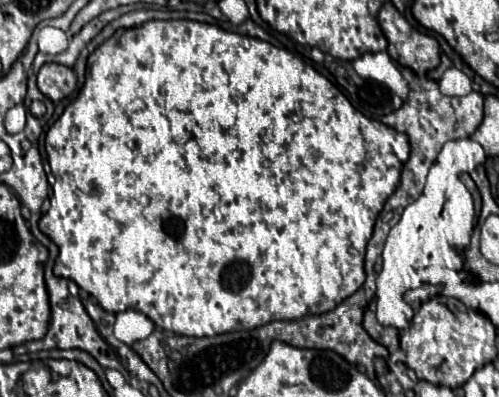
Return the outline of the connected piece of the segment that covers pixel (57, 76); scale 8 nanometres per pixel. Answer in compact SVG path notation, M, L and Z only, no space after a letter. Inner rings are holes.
M46 63L42 65L38 73L38 89L50 99L50 101L60 101L76 89L76 75L72 73L70 67L58 65L58 63Z

